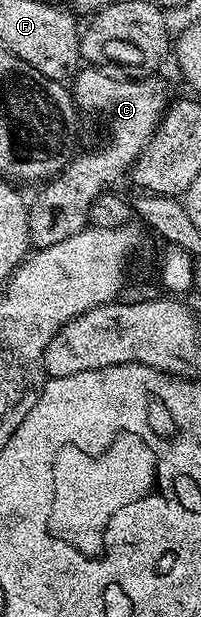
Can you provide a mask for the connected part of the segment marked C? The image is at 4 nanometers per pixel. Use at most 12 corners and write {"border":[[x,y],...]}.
{"border":[[82,68],[79,111],[99,150],[79,153],[28,202],[30,245],[87,229],[92,200],[127,173],[168,105],[158,76]]}

